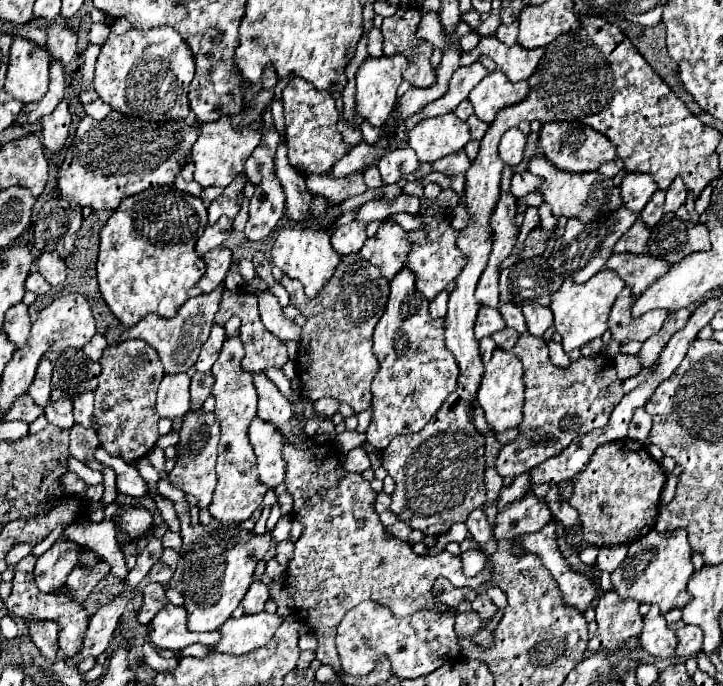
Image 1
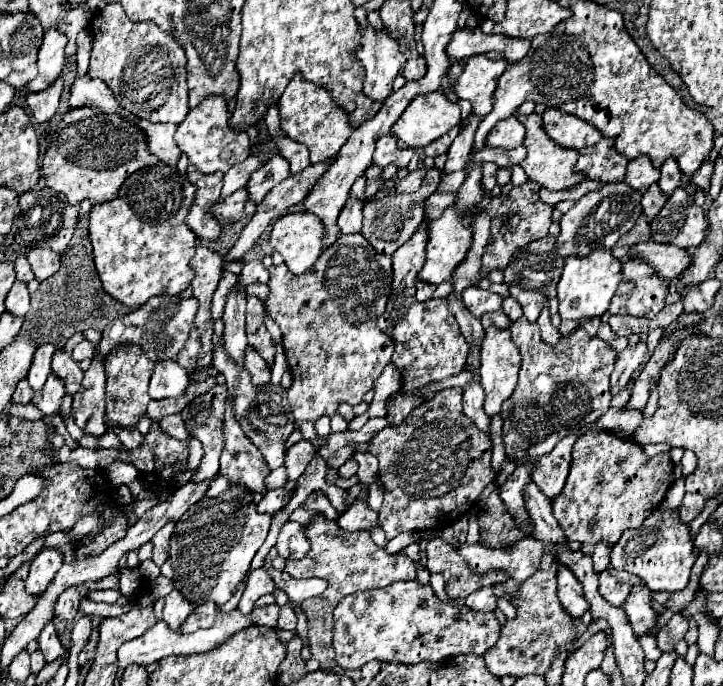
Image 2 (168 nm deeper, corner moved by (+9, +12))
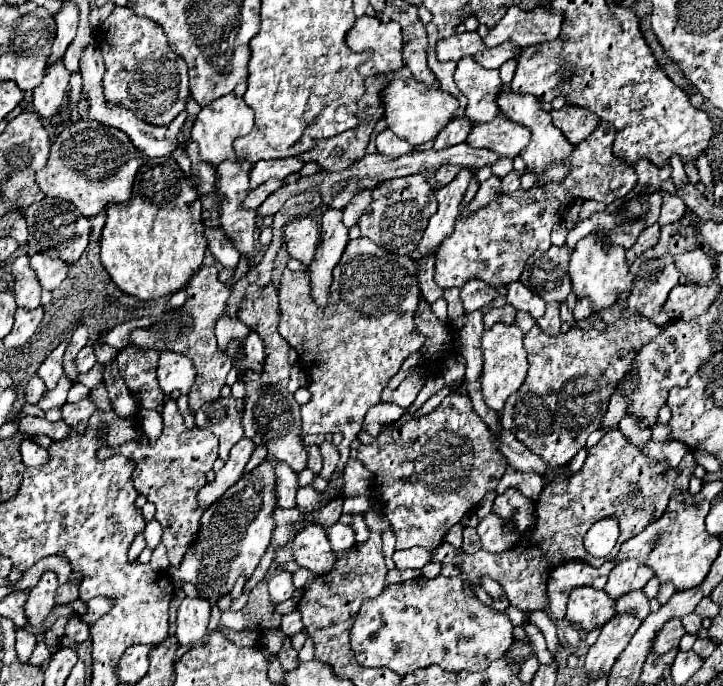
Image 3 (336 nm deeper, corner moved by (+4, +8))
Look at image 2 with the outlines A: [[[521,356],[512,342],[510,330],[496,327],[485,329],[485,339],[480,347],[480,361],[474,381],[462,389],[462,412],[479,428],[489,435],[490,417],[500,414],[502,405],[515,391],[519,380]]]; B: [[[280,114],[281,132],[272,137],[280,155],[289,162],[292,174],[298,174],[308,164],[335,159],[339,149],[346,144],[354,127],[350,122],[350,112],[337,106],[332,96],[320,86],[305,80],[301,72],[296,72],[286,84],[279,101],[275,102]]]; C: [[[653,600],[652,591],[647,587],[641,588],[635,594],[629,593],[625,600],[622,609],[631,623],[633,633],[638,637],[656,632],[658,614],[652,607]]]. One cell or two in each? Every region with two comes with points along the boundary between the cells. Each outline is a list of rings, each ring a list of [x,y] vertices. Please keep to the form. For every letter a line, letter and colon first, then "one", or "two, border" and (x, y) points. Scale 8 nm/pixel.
A: two, border (477, 373), (478, 382), (483, 392), (483, 410), (489, 417)
B: two, border (281, 132), (291, 140), (298, 141), (307, 149), (310, 162)
C: one

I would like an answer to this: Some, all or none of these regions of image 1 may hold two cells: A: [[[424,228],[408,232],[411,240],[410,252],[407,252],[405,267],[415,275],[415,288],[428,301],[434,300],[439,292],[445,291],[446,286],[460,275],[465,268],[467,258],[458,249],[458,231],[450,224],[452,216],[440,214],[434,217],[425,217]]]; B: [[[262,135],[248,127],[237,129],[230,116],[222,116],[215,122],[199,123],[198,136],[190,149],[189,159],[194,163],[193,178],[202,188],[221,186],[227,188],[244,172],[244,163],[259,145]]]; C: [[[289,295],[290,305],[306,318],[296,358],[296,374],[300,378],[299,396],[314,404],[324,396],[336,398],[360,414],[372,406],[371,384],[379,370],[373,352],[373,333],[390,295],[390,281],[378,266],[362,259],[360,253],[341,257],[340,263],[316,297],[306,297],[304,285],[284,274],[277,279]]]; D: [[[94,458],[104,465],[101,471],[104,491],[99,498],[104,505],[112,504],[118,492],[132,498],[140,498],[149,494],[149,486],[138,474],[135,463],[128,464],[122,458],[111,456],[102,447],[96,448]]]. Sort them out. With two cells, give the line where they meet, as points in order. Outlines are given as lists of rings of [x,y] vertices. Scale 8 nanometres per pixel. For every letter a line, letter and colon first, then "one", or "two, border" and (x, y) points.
A: one
B: one
C: one
D: two, border (104, 466), (108, 465), (113, 470), (117, 492)

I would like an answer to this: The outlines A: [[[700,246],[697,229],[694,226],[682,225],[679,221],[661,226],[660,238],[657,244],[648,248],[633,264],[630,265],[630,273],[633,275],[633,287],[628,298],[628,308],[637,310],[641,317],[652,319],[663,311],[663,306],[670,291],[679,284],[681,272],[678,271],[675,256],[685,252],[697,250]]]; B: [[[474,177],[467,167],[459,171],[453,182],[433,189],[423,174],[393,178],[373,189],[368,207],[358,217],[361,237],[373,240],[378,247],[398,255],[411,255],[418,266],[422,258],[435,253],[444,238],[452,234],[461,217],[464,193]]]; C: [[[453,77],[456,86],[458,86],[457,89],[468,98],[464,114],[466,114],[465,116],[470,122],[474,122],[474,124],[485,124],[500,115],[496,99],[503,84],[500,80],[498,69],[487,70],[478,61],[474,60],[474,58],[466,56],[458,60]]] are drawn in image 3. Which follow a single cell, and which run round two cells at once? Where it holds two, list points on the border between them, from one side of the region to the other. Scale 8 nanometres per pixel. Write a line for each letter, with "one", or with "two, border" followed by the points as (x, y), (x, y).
A: one
B: two, border (436, 189), (434, 195), (437, 208), (427, 221), (421, 239), (411, 255)
C: one

